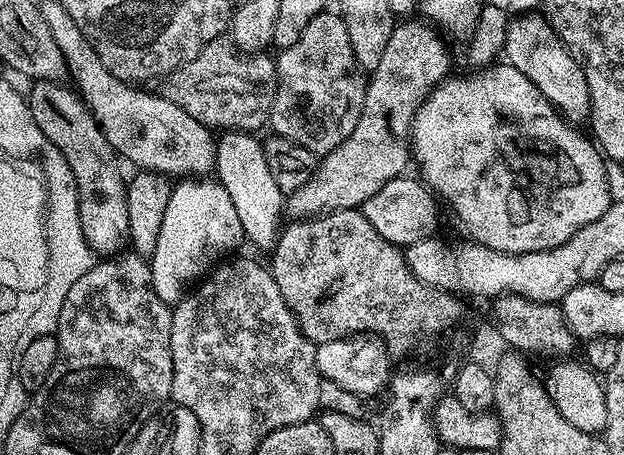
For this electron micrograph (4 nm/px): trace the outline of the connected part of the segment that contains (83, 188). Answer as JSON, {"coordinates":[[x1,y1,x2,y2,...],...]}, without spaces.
{"coordinates":[[39,80,32,85,33,89,27,92,31,118,35,118,35,126,43,130,47,142,55,146,63,154,71,174,75,178,77,187,77,209,79,210,79,226,83,232,83,238,88,242,89,248,101,258,109,258,114,254,120,253,129,242,129,227,127,226,127,187,126,177,121,177,122,165,119,163,117,152,107,142,103,130,97,124,84,101,70,88,64,88,66,85,52,80]]}

